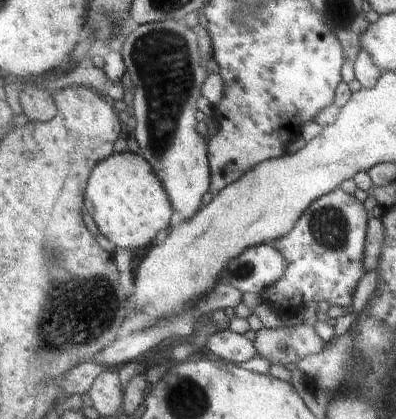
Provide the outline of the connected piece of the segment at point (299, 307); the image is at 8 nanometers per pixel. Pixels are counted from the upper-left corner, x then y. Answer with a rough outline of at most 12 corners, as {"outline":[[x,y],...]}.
{"outline":[[342,187],[274,245],[267,290],[283,319],[352,308],[366,276],[368,210]]}

